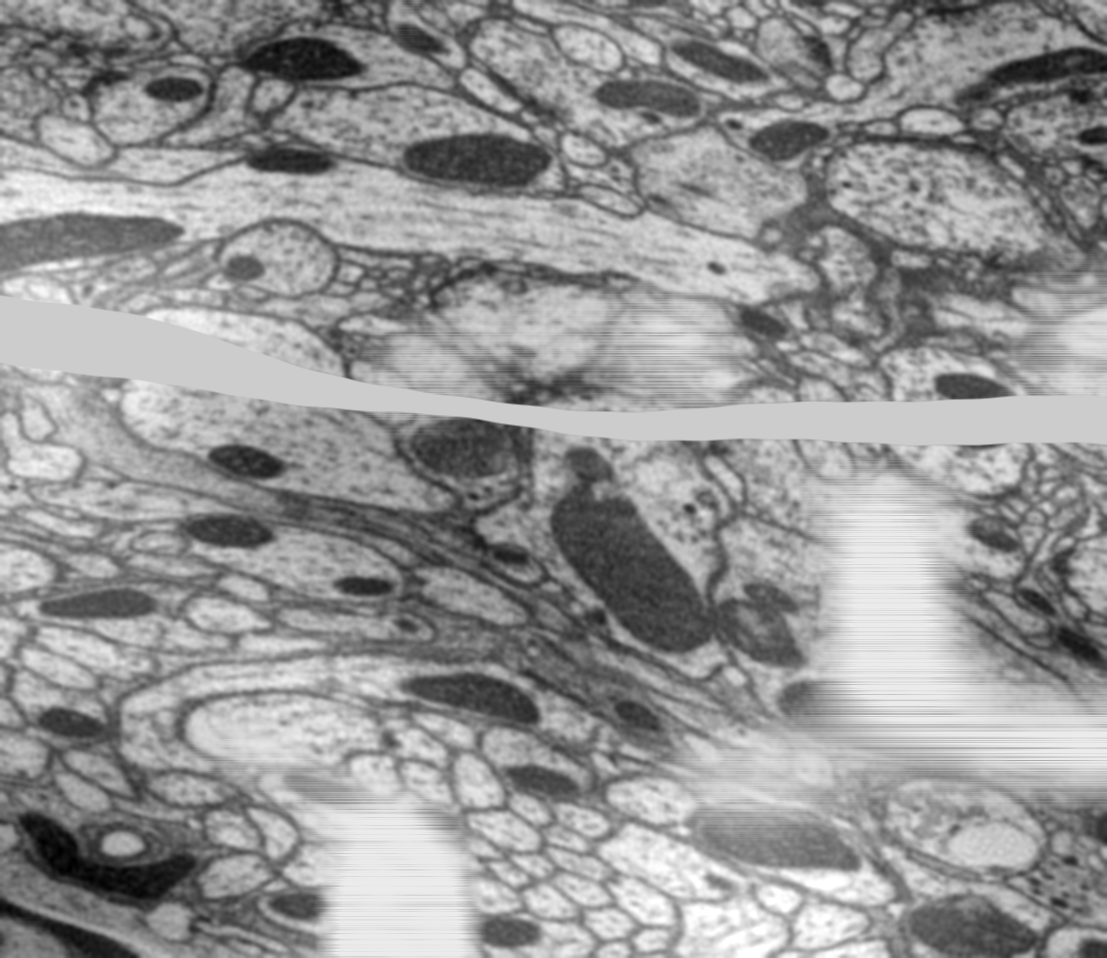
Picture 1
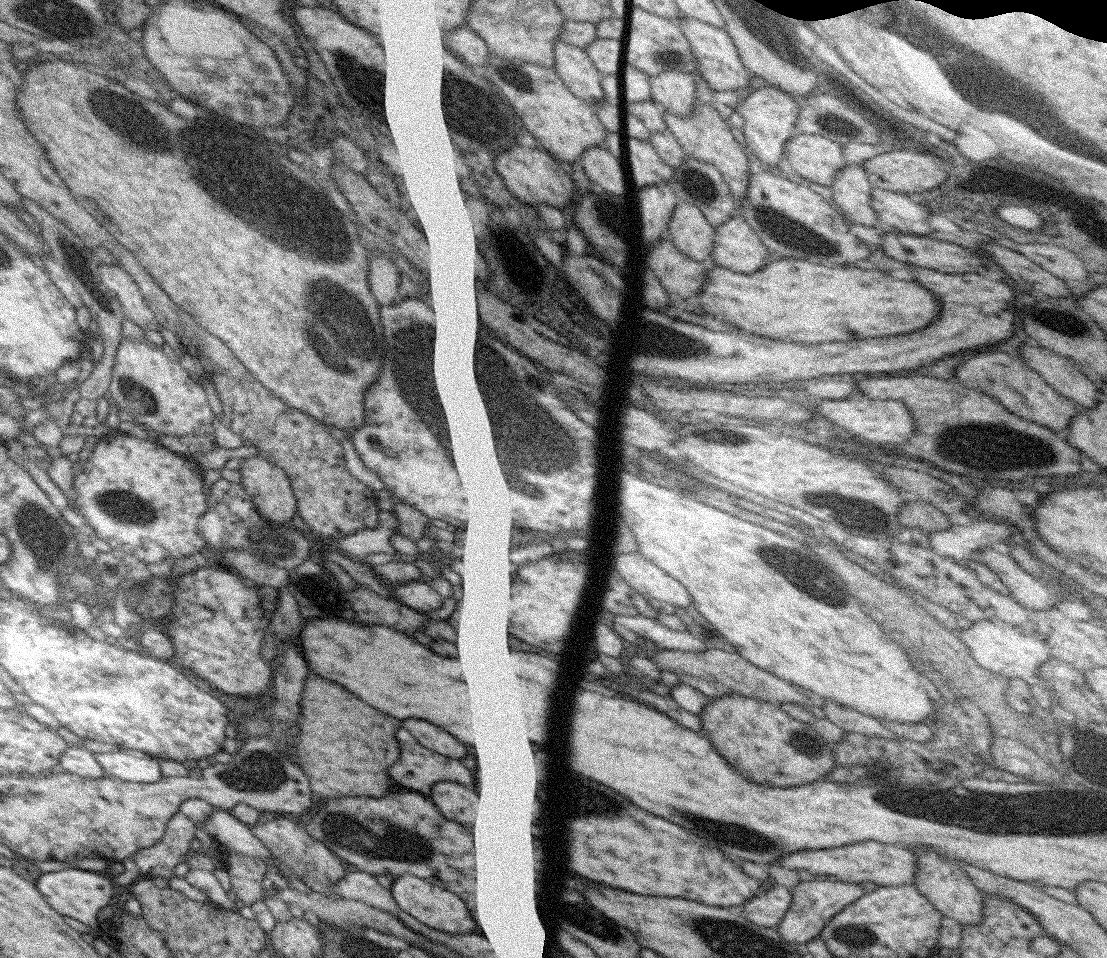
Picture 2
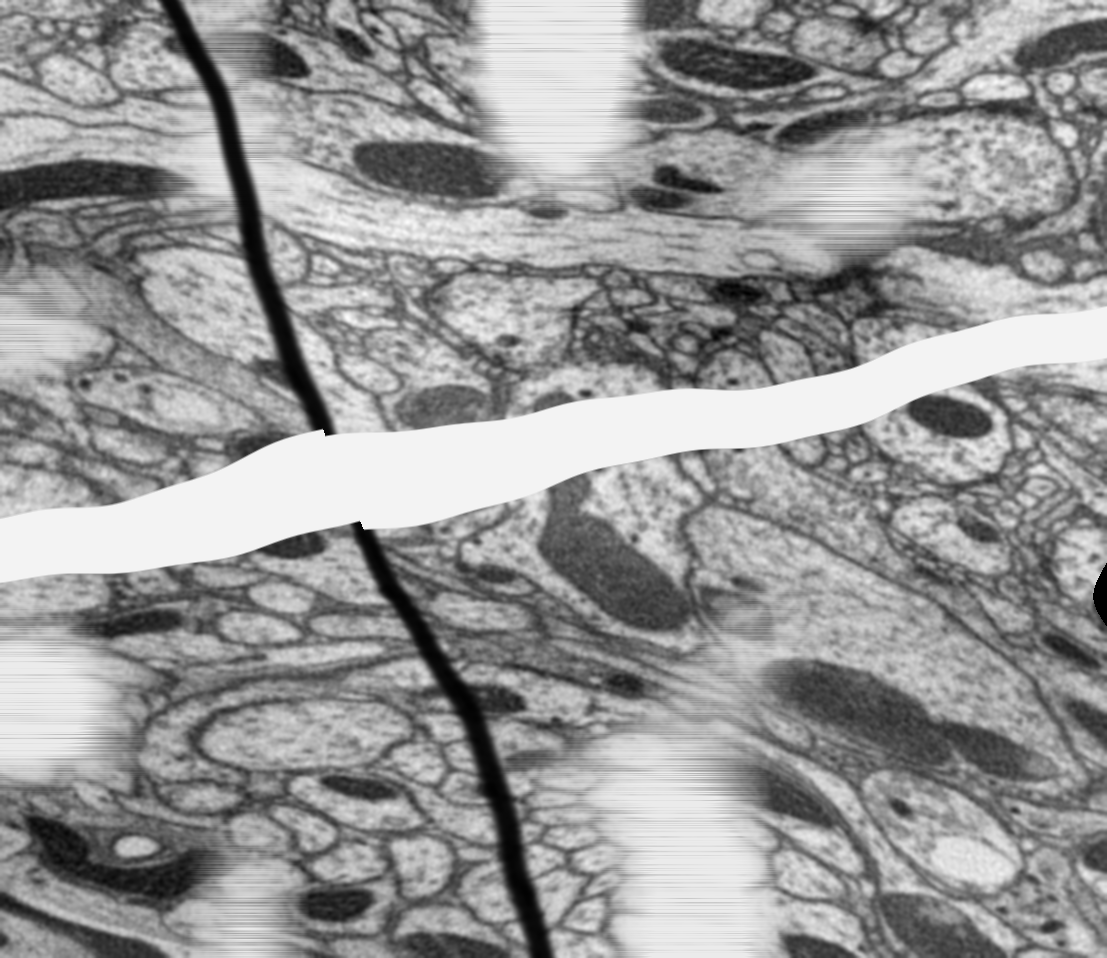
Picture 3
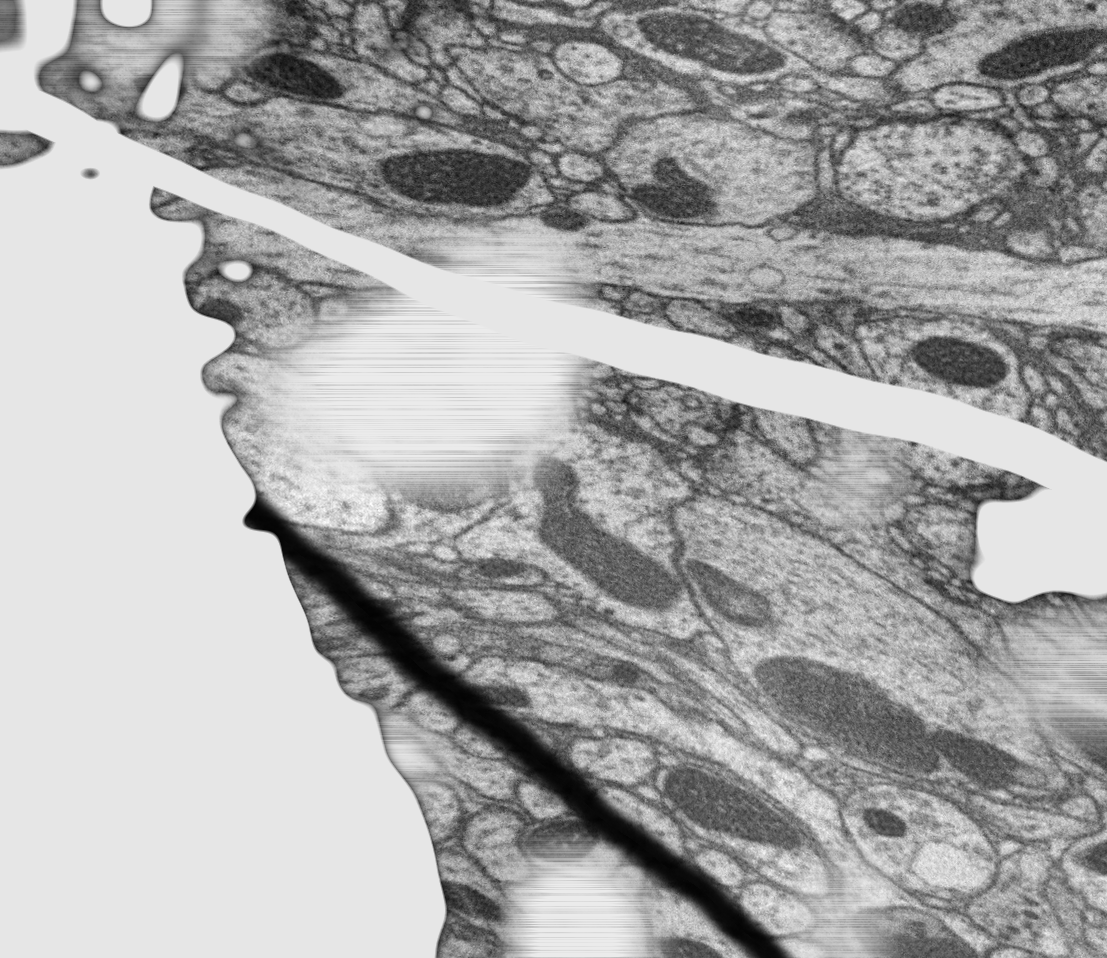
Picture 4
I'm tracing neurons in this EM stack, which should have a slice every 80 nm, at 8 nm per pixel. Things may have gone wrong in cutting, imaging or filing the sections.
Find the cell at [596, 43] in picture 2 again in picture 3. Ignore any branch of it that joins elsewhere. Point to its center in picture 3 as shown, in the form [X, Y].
[599, 858]

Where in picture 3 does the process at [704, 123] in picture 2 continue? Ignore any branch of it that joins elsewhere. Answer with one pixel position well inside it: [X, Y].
[488, 824]

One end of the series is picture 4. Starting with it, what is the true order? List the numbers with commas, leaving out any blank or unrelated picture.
4, 3, 1, 2

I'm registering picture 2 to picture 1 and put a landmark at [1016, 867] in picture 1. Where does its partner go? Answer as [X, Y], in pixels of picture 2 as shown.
[180, 7]

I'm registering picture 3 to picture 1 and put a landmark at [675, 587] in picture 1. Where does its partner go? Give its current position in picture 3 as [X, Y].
[665, 586]

